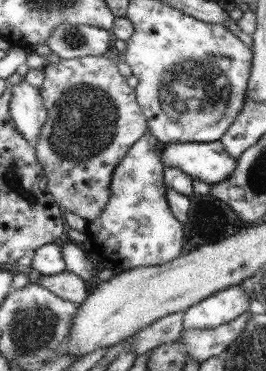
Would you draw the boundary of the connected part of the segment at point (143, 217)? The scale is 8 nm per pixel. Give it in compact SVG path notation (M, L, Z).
M147 131L135 145L129 147L122 159L115 163L110 174L106 206L98 212L98 215L92 221L86 223L85 235L92 244L89 254L96 252L102 263L110 262L119 271L138 267L160 266L181 256L182 237L184 237L182 236L183 224L171 214L167 206L164 193L166 187L163 182L164 167L159 162L158 149L154 145L156 145L156 140Z

